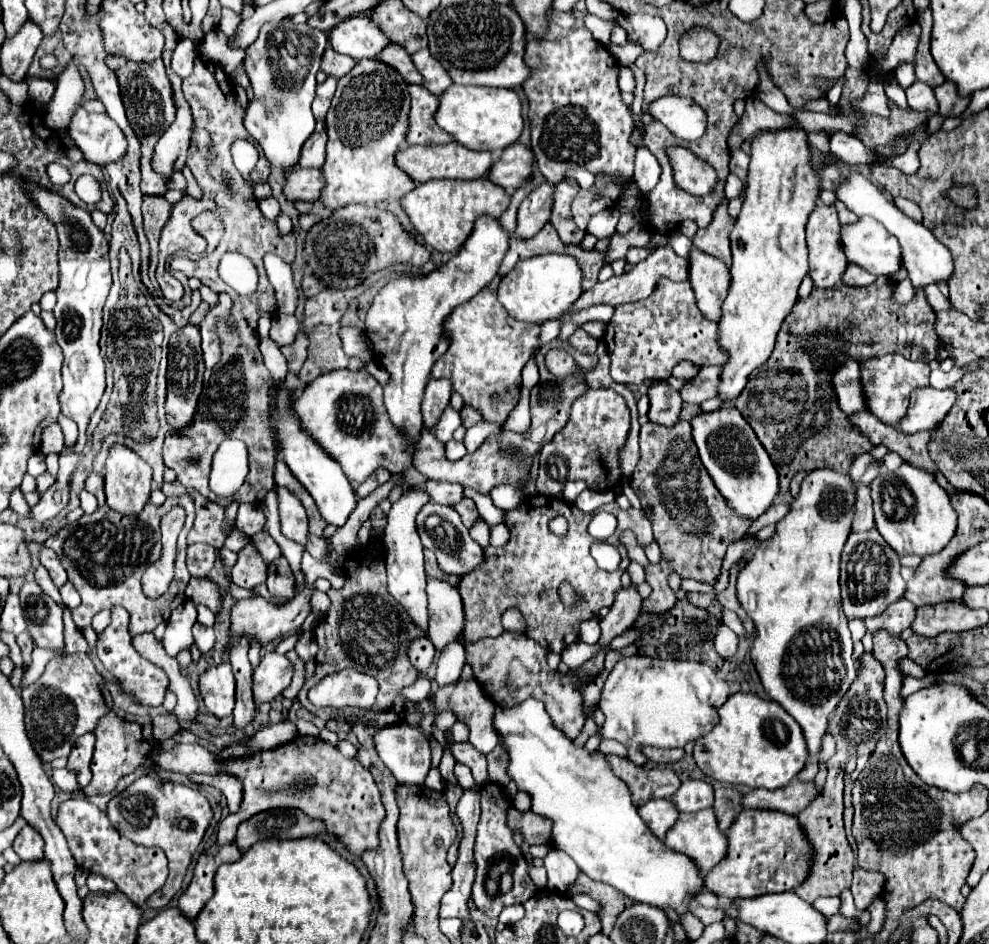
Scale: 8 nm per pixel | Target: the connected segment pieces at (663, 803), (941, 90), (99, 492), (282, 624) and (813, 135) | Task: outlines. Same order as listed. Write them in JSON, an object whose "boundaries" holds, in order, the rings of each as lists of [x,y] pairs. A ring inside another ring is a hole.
{"boundaries":[[[[658,798],[658,800],[650,800],[644,806],[638,808],[642,820],[648,824],[648,828],[660,838],[666,838],[666,832],[676,824],[680,812],[676,810],[676,806],[672,806],[672,800],[668,798]]],[[[948,80],[942,86],[934,88],[934,94],[938,100],[938,116],[942,118],[960,118],[970,102],[970,98],[958,96],[956,86]]],[[[92,472],[86,479],[84,488],[97,498],[99,506],[106,504],[104,477],[102,474]]],[[[302,586],[297,594],[288,604],[276,604],[276,602],[268,602],[262,596],[250,596],[250,598],[242,598],[238,600],[232,610],[230,610],[230,636],[238,636],[238,634],[248,634],[248,640],[258,640],[260,646],[266,646],[274,640],[280,640],[288,634],[292,634],[292,630],[300,630],[302,622],[306,620],[306,616],[310,614],[310,601],[315,586],[306,588]]],[[[822,130],[811,132],[808,135],[808,140],[814,147],[820,150],[824,155],[828,156],[829,154],[831,154],[829,148],[828,135],[826,131]]]]}

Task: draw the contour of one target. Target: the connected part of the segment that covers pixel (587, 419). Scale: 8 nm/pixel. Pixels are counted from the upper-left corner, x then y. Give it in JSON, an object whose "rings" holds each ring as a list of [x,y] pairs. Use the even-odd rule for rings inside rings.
{"rings":[[[588,388],[582,398],[572,404],[572,414],[564,430],[560,430],[552,442],[540,452],[540,472],[536,488],[542,496],[554,496],[562,492],[564,482],[584,480],[590,490],[612,490],[620,484],[618,448],[624,444],[630,428],[630,410],[626,400],[612,388],[592,390]]]}

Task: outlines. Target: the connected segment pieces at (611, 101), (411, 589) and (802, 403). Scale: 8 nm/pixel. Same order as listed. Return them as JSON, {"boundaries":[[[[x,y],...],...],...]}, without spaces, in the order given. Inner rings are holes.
{"boundaries":[[[[576,28],[566,38],[554,42],[528,38],[526,64],[532,68],[532,74],[522,84],[522,88],[530,102],[528,118],[532,130],[532,150],[536,154],[538,170],[542,172],[542,176],[550,184],[556,184],[564,180],[566,170],[586,168],[594,174],[604,174],[606,178],[632,178],[636,158],[636,148],[632,144],[634,122],[630,106],[626,106],[620,96],[620,66],[608,52],[608,48],[596,42],[588,28]]],[[[410,490],[404,492],[398,502],[392,504],[392,510],[388,512],[388,524],[384,530],[384,550],[386,550],[386,570],[388,570],[388,592],[406,608],[410,618],[420,626],[428,628],[428,612],[426,612],[426,574],[424,574],[424,554],[422,554],[422,542],[416,532],[416,514],[420,508],[430,500],[426,492]]],[[[880,276],[870,286],[862,288],[850,288],[840,282],[840,286],[832,286],[832,290],[812,290],[808,298],[798,298],[792,312],[786,316],[778,338],[774,352],[770,358],[750,374],[748,386],[744,392],[734,400],[734,406],[742,412],[746,422],[756,432],[758,440],[770,454],[778,474],[780,474],[780,496],[790,490],[790,480],[796,472],[812,472],[820,468],[830,468],[840,474],[846,474],[852,456],[864,454],[872,450],[872,444],[856,430],[850,428],[848,416],[838,408],[836,396],[832,392],[830,374],[836,366],[844,362],[844,358],[872,358],[882,356],[888,352],[900,352],[908,360],[922,360],[930,362],[936,358],[936,350],[940,348],[940,340],[936,338],[936,312],[932,310],[926,292],[920,288],[916,290],[916,296],[900,306],[898,302],[892,302],[892,292],[896,284]]]]}

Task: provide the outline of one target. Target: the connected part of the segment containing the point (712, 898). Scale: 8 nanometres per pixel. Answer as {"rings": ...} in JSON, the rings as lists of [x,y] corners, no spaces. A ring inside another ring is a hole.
{"rings":[[[702,888],[700,896],[696,896],[696,900],[698,900],[702,906],[706,906],[706,908],[716,908],[716,906],[718,906],[718,896],[712,894],[708,888]]]}

